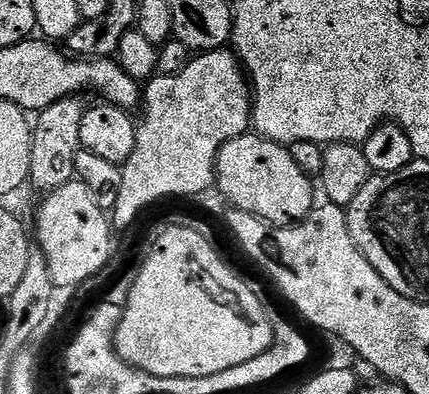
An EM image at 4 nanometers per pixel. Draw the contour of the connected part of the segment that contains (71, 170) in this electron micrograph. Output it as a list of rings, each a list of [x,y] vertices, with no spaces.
[[[79,99],[60,101],[58,105],[50,105],[48,109],[34,118],[31,147],[30,147],[30,175],[31,187],[35,187],[42,194],[65,186],[76,176],[76,157],[81,150],[80,131],[81,119],[88,111],[86,104],[82,105]]]

